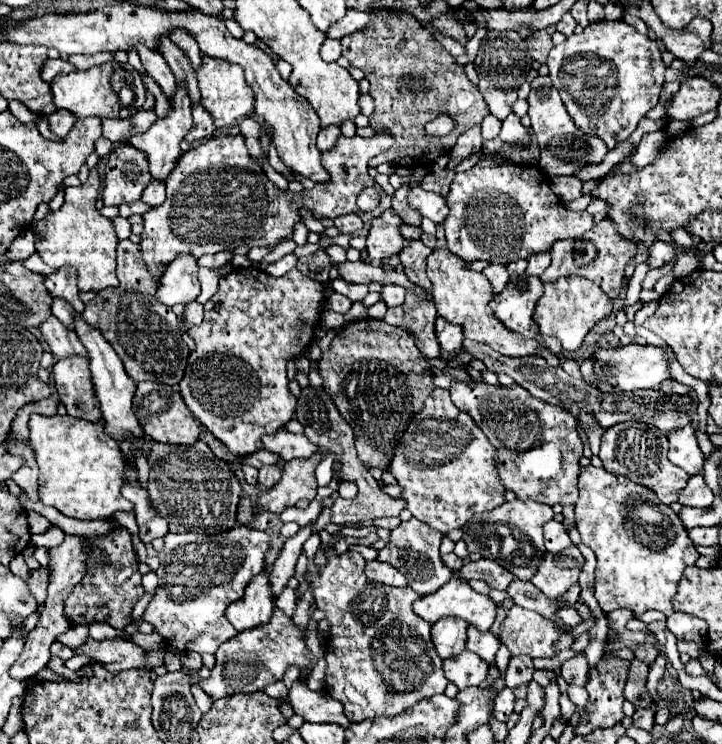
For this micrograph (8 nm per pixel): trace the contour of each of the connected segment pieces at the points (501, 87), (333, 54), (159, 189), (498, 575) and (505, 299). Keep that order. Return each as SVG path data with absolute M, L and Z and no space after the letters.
M490 31L482 43L474 67L480 77L480 93L488 103L488 109L494 117L506 119L512 111L512 103L518 99L518 87L526 81L526 73L530 71L532 57L526 47L526 41L516 31Z
M326 39L322 43L322 57L326 61L336 61L340 57L340 41L334 41L334 39Z
M150 181L150 183L146 185L146 191L142 193L142 201L148 203L148 205L152 205L152 207L154 207L154 205L160 205L160 203L166 199L164 189L166 189L164 181Z
M480 559L476 563L468 563L460 569L460 575L464 579L482 579L486 581L492 589L506 589L508 583L514 579L510 571L506 571L502 565L490 561L490 559Z
M530 275L512 279L514 281L508 281L506 289L490 301L490 309L510 331L526 339L534 339L536 335L532 329L536 329L536 323L532 321L532 313L542 295L542 281Z

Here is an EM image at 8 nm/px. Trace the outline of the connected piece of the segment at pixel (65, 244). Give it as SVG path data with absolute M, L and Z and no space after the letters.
M92 169L90 177L80 187L66 187L64 205L48 213L34 229L36 251L50 267L72 265L78 271L78 287L80 291L102 291L106 287L118 287L116 279L116 245L118 237L114 233L114 225L110 219L102 217L96 209L100 189L98 171Z

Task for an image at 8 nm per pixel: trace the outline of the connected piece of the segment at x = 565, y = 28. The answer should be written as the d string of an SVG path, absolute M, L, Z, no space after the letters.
M568 11L568 13L566 13L566 15L556 23L556 29L562 31L566 37L574 33L574 29L576 29L576 21L574 21L574 17L570 15L570 11Z

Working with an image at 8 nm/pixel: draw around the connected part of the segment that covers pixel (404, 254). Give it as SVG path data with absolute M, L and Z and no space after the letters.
M422 241L406 243L402 247L402 251L398 253L398 259L404 265L404 273L408 275L408 279L414 285L424 287L426 291L430 291L430 281L428 281L428 275L426 275L426 257L430 253L432 253L432 249L426 247Z

